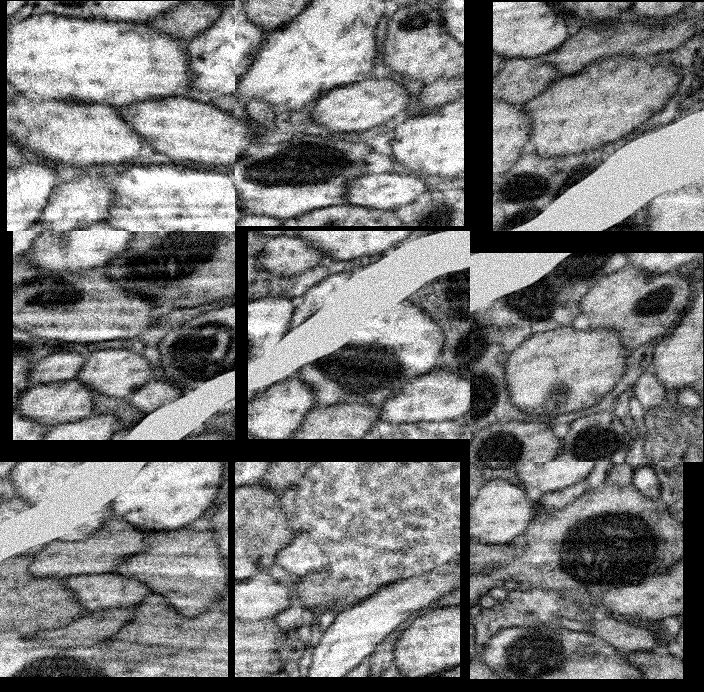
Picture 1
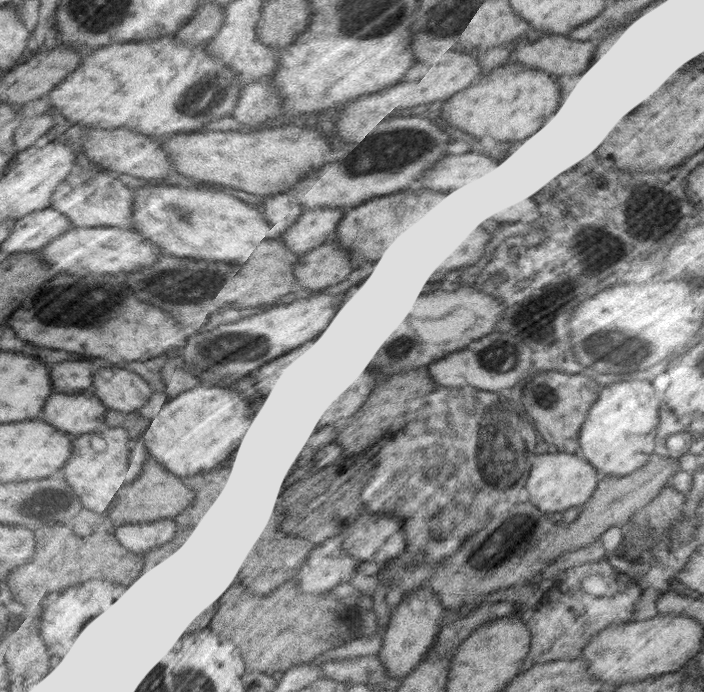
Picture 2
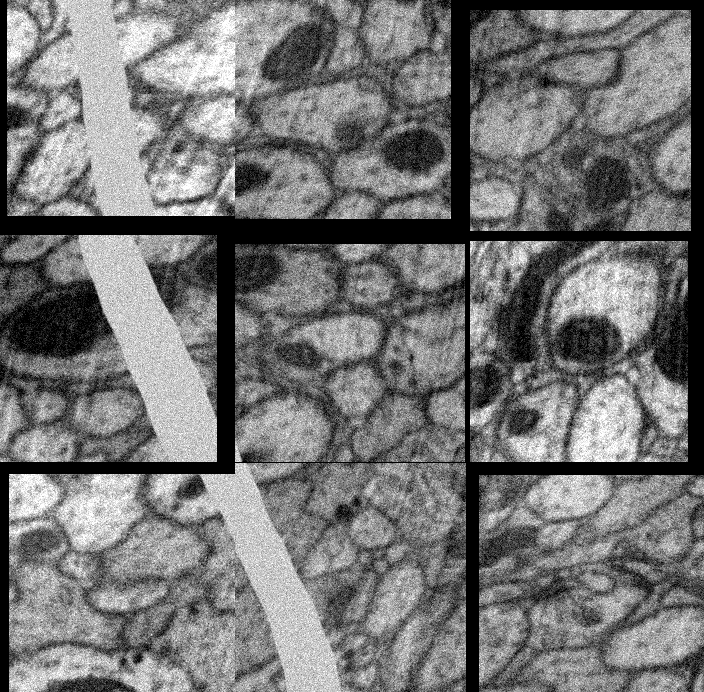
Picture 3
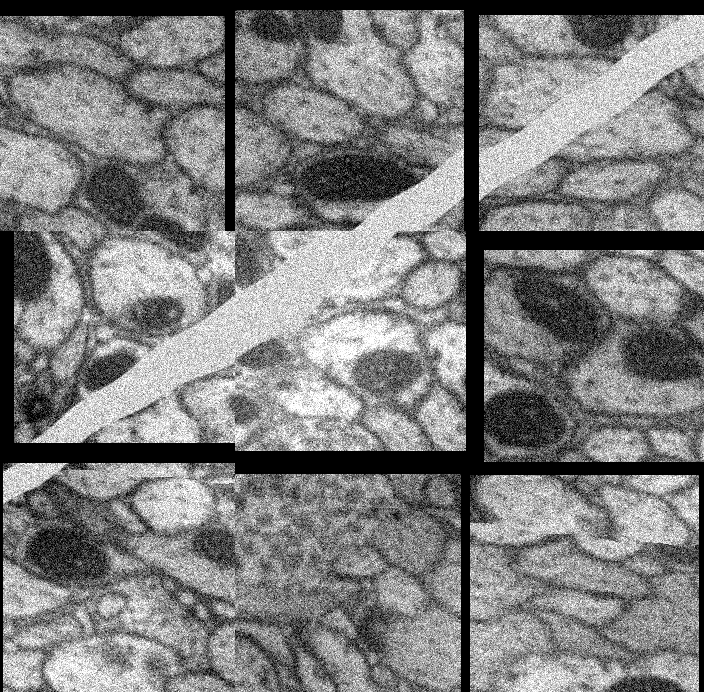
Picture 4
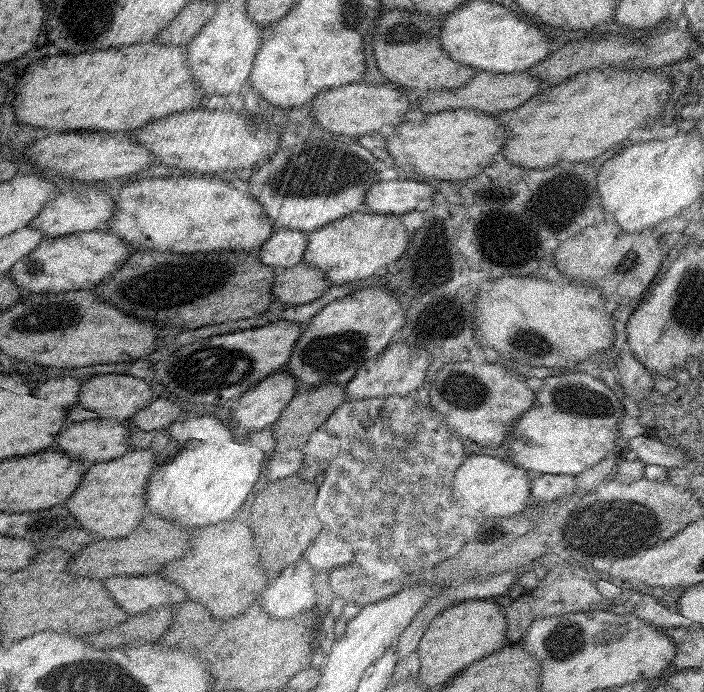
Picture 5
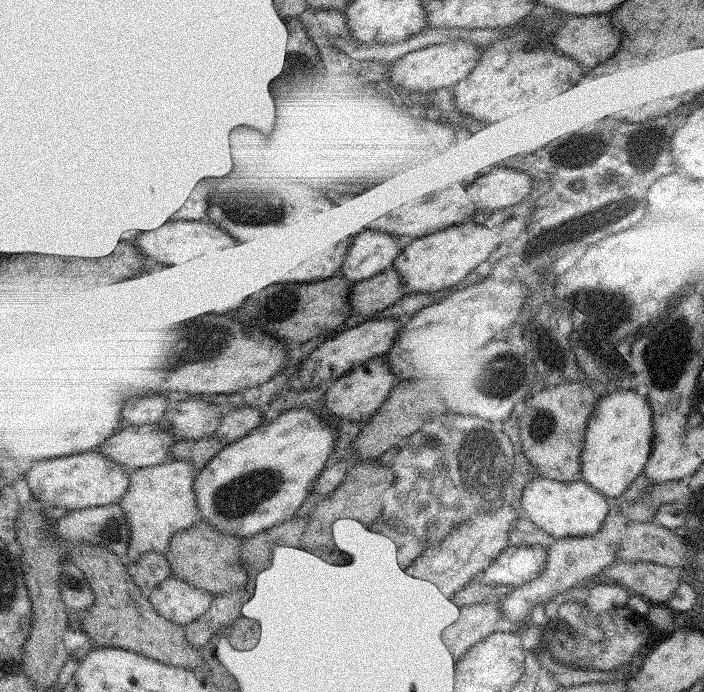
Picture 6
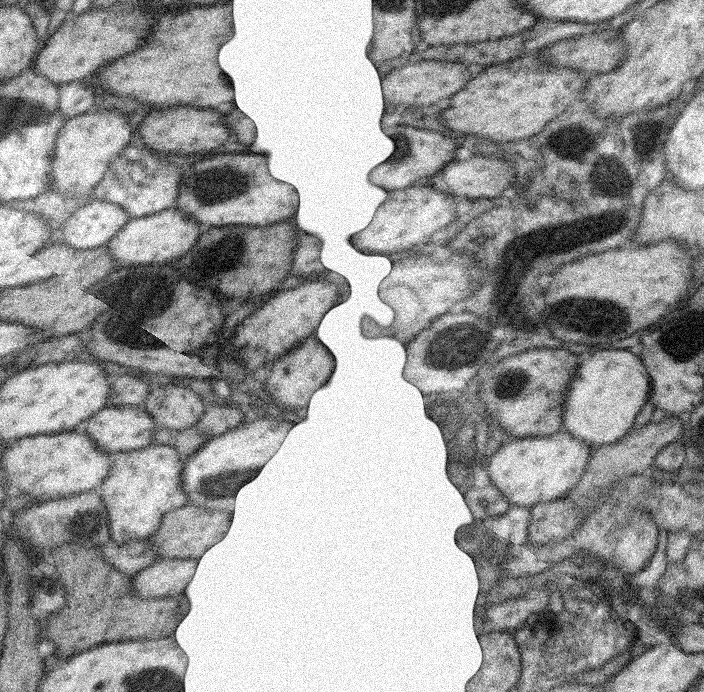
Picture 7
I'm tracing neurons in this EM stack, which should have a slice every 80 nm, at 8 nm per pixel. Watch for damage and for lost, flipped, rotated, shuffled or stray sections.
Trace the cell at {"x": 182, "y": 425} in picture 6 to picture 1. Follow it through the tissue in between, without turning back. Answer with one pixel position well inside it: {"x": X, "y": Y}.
{"x": 117, "y": 373}

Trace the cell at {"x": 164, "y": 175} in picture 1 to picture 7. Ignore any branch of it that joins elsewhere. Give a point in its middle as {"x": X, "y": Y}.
{"x": 225, "y": 191}

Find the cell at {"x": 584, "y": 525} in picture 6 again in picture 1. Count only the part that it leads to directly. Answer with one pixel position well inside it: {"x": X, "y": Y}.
{"x": 499, "y": 515}

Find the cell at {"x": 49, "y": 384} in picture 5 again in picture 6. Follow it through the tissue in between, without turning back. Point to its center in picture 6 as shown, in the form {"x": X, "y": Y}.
{"x": 141, "y": 410}

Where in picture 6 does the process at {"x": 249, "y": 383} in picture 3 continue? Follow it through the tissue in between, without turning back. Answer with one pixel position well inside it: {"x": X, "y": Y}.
{"x": 237, "y": 424}

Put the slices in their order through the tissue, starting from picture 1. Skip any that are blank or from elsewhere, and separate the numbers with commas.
1, 5, 4, 2, 3, 7, 6

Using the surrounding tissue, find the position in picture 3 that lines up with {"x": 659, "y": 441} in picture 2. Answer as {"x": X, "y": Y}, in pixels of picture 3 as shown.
{"x": 647, "y": 442}

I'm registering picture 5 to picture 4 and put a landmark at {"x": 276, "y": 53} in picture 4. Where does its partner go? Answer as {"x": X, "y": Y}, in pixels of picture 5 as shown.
{"x": 406, "y": 56}

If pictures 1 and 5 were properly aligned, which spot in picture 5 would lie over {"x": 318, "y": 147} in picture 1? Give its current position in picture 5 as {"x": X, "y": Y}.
{"x": 316, "y": 154}

